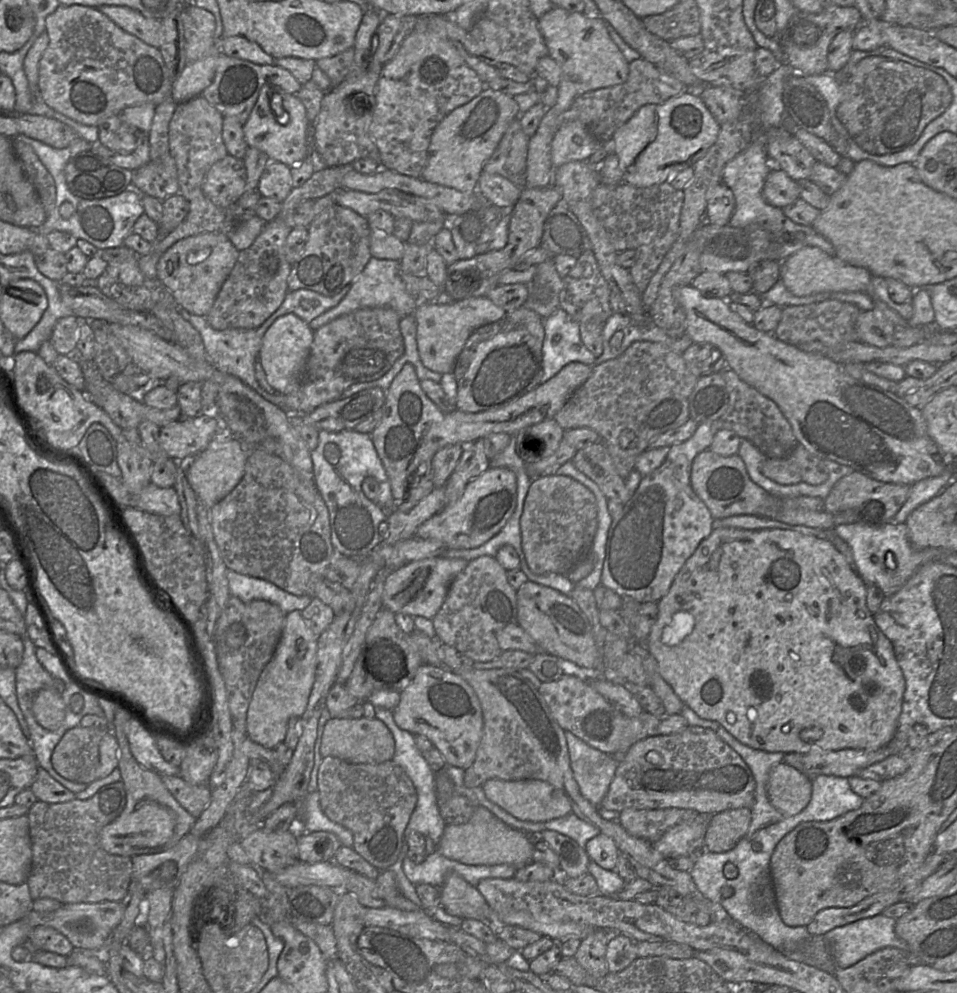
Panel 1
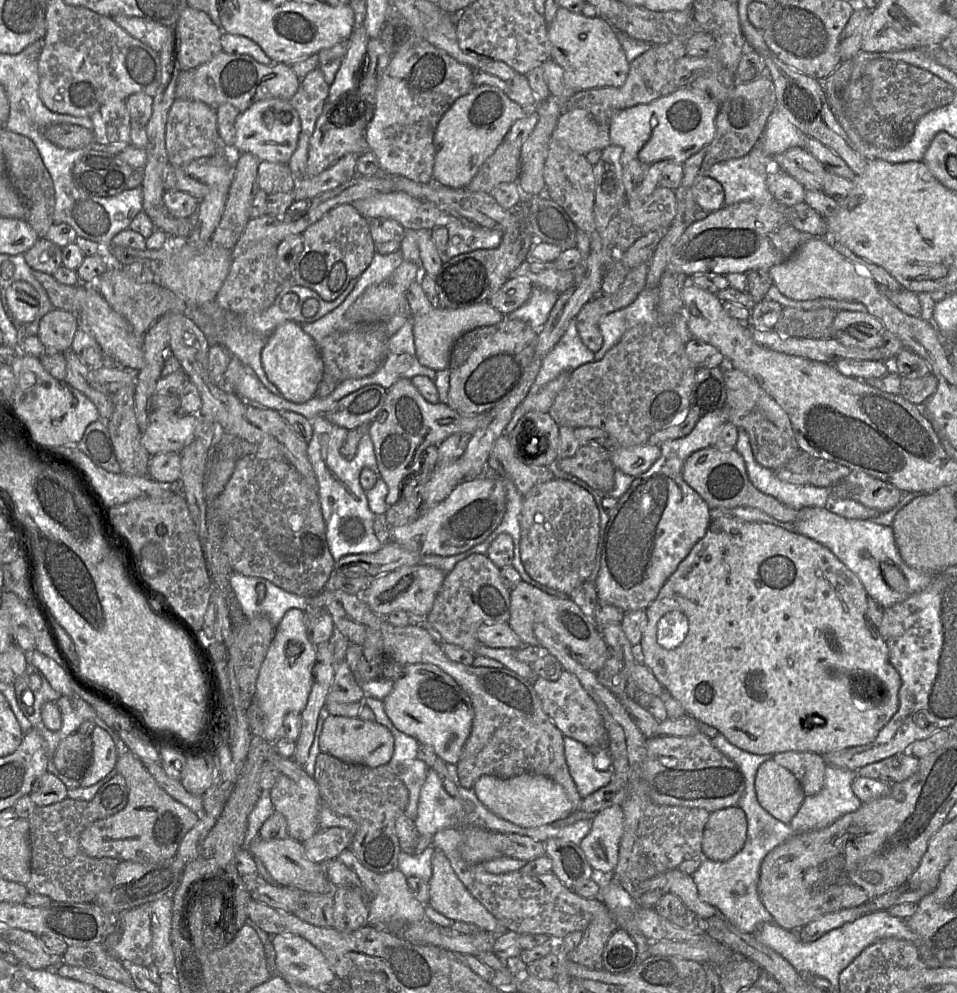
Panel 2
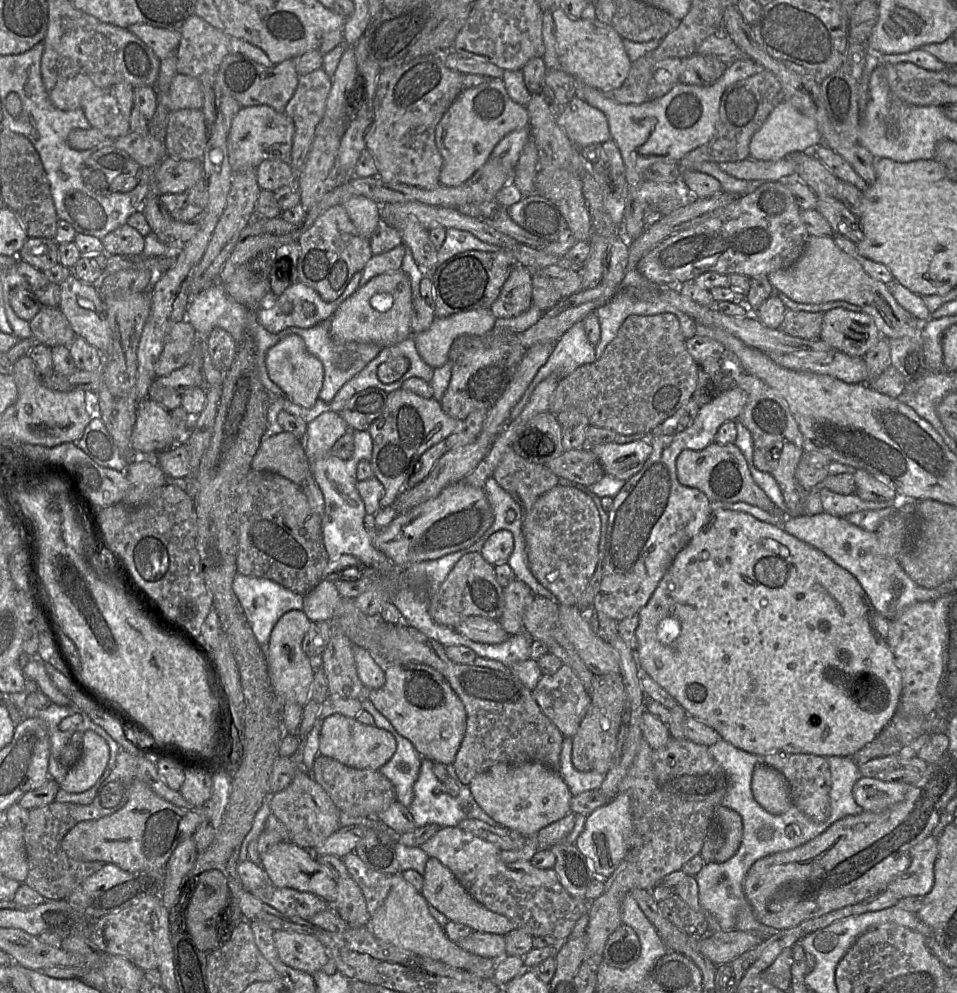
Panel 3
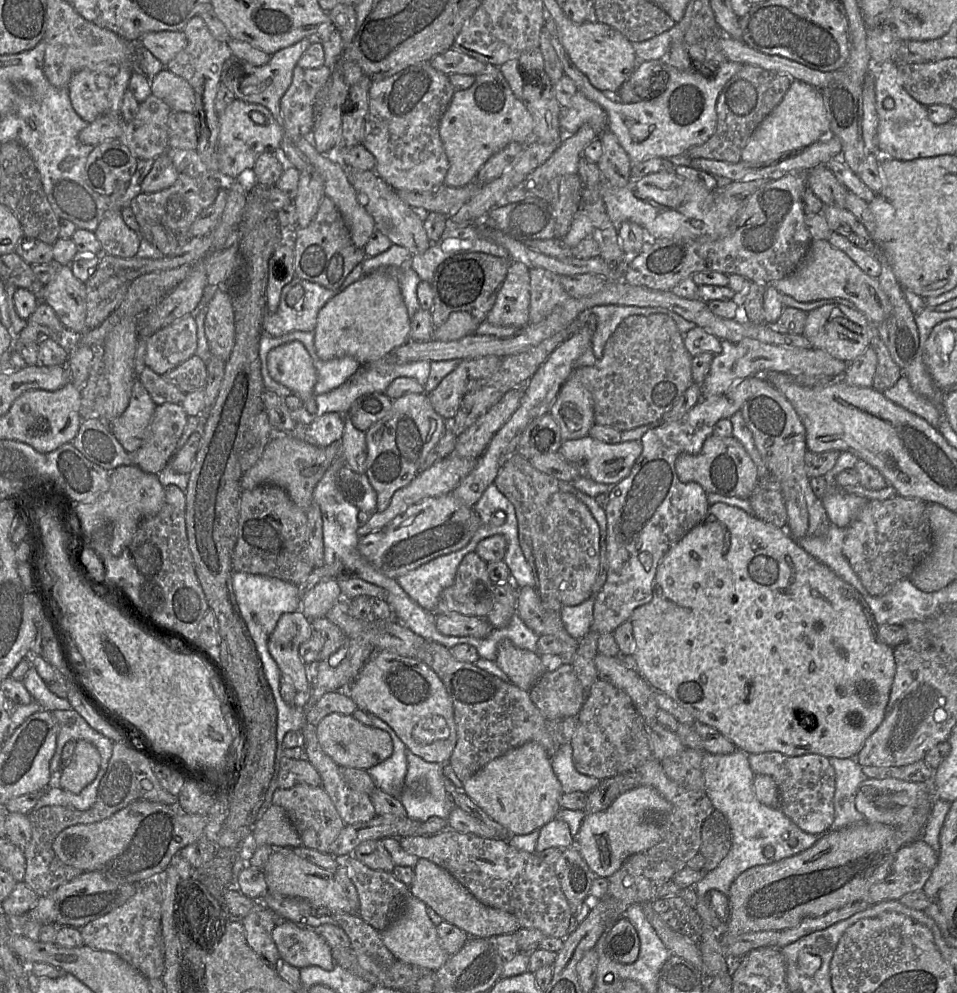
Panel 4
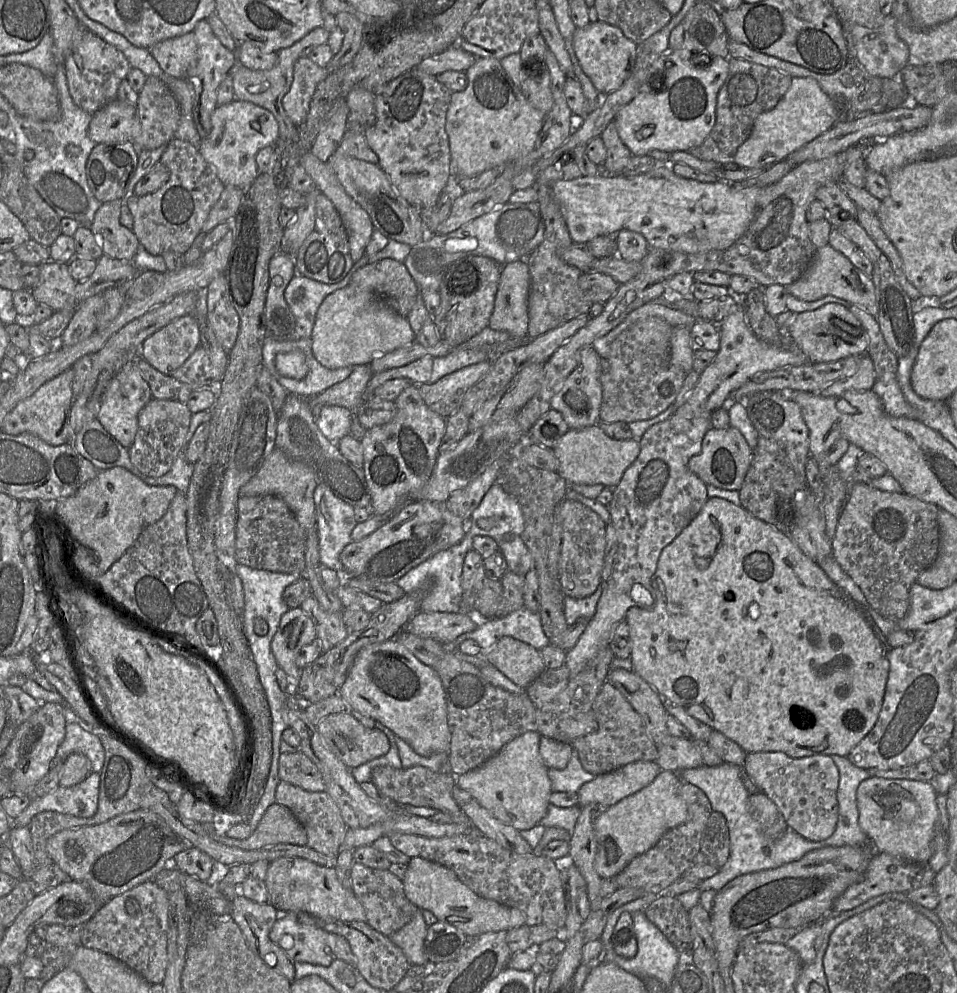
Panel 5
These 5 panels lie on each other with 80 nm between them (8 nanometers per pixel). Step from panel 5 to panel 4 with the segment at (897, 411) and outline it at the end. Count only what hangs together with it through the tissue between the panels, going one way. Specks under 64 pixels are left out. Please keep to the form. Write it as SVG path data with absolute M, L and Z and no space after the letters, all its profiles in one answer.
M902 375L895 385L885 390L883 394L887 399L937 428L940 417L938 408L930 400L914 392L906 376Z

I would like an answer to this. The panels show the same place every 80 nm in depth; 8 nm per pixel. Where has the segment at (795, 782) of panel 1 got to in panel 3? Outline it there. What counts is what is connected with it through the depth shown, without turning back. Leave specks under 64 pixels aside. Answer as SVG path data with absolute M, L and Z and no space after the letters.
M760 763L752 775L755 800L769 813L781 815L794 804L785 776L773 767Z

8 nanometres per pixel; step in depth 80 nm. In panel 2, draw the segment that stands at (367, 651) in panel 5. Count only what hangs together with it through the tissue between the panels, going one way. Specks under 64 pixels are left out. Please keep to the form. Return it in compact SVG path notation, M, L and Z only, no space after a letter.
M408 664L403 676L393 683L391 693L382 702L387 716L399 731L415 738L420 744L431 746L446 763L458 763L471 732L474 711L469 696L450 675L432 664Z

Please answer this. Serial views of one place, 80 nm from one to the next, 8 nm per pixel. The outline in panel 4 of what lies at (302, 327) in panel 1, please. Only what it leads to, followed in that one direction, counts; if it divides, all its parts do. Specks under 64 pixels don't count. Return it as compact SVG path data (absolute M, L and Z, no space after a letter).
M291 341L270 350L267 366L273 380L298 396L303 401L303 407L310 413L316 412L314 386L317 371L301 342Z

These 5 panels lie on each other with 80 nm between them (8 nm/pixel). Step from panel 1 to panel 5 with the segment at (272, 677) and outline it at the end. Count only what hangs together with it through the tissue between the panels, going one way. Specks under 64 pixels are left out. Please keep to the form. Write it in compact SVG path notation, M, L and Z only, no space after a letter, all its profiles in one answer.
M291 608L280 619L277 632L271 641L271 650L278 664L296 683L301 671L296 664L300 649L317 641L313 621L301 608Z

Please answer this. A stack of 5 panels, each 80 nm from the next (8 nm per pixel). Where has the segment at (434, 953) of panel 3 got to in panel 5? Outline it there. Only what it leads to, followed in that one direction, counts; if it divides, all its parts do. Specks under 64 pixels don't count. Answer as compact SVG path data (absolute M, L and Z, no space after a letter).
M418 909L414 917L388 938L398 946L411 966L425 966L428 960L423 950L428 926L425 923L422 910Z

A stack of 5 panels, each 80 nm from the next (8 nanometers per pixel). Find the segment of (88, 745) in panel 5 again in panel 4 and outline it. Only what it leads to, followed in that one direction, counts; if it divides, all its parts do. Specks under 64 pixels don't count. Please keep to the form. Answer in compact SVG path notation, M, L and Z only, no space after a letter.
M53 710L53 717L59 725L55 753L50 762L50 772L57 784L57 776L63 769L61 757L67 742L85 740L98 750L101 763L99 771L106 771L112 756L114 742L94 730L75 710Z

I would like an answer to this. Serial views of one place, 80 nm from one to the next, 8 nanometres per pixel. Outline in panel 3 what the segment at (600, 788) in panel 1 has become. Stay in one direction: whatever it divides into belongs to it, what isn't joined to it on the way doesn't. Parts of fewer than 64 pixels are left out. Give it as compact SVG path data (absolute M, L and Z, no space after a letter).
M564 737L558 773L567 784L571 794L576 796L588 790L599 789L606 775L598 772L582 772L577 770L572 763L572 750L572 738Z

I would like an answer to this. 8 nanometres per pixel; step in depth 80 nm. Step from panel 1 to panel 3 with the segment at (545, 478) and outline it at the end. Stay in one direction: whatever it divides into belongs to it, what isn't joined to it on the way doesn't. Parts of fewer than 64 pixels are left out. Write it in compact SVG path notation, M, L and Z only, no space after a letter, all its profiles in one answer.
M556 485L542 494L523 518L528 566L533 576L555 597L559 605L577 606L597 565L601 522L593 500L582 491Z

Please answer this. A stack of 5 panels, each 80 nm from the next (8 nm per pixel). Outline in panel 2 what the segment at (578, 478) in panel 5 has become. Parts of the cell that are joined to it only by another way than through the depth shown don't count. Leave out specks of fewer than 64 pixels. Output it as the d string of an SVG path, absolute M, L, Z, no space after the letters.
M650 443L634 447L617 447L610 450L610 458L615 469L633 477L646 472L660 455L660 446Z

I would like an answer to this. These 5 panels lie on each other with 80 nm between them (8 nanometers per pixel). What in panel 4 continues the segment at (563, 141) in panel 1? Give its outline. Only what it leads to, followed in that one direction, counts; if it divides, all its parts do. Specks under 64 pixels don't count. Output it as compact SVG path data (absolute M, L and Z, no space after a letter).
M578 91L570 105L561 109L559 125L565 136L576 133L584 124L590 125L600 135L608 127L608 114Z

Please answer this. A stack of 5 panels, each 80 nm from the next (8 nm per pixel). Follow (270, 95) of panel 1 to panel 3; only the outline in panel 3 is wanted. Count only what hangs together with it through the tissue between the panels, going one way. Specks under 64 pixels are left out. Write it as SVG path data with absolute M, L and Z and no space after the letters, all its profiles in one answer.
M268 105L241 107L231 122L227 135L229 162L235 172L256 168L263 160L289 162L295 126L284 112L277 112Z

